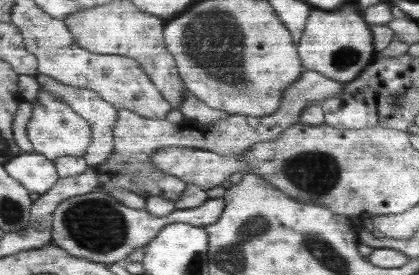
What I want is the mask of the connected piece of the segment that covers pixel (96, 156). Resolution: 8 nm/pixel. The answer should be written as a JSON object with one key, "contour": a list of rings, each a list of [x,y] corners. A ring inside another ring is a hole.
{"contour":[[[39,72],[37,75],[42,89],[47,89],[51,93],[55,93],[57,97],[61,97],[65,103],[69,103],[77,113],[80,113],[89,119],[89,123],[93,125],[93,143],[89,146],[89,151],[85,155],[85,159],[91,166],[105,165],[113,156],[116,149],[115,128],[117,128],[117,120],[121,117],[120,109],[116,105],[109,103],[99,92],[89,88],[80,88],[74,85],[67,85],[65,82],[59,81],[59,78]]]}

